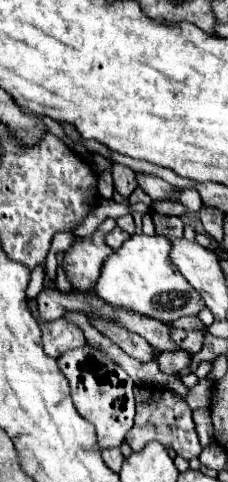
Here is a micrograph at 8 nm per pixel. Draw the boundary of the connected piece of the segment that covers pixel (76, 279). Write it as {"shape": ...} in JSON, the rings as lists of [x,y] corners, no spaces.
{"shape":[[[106,218],[92,238],[76,238],[74,246],[66,252],[62,260],[62,268],[74,290],[92,292],[96,288],[100,268],[104,260],[114,252],[104,242],[104,234],[108,234],[114,226],[116,220]]]}

